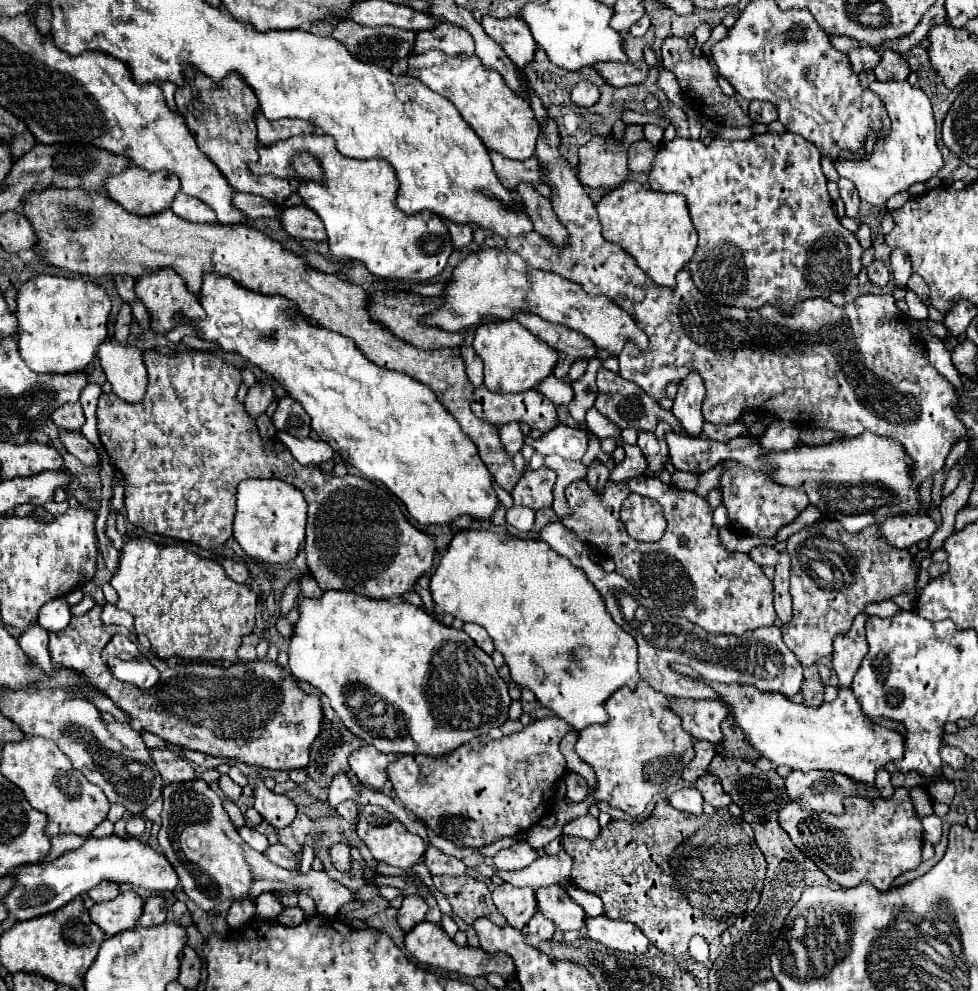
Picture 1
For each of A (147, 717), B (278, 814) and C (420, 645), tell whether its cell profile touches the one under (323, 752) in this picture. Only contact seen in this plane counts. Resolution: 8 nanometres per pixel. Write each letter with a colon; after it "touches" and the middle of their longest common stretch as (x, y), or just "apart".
A: touches (320, 729)
B: apart
C: touches (339, 718)

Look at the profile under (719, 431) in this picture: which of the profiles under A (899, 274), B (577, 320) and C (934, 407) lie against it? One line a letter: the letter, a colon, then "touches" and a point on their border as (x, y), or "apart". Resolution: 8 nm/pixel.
A: apart
B: apart
C: touches (718, 424)

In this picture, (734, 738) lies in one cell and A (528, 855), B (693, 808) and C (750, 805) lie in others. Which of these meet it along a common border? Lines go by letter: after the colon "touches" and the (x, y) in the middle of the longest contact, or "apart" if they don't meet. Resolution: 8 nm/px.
A: apart
B: apart
C: touches (739, 757)

